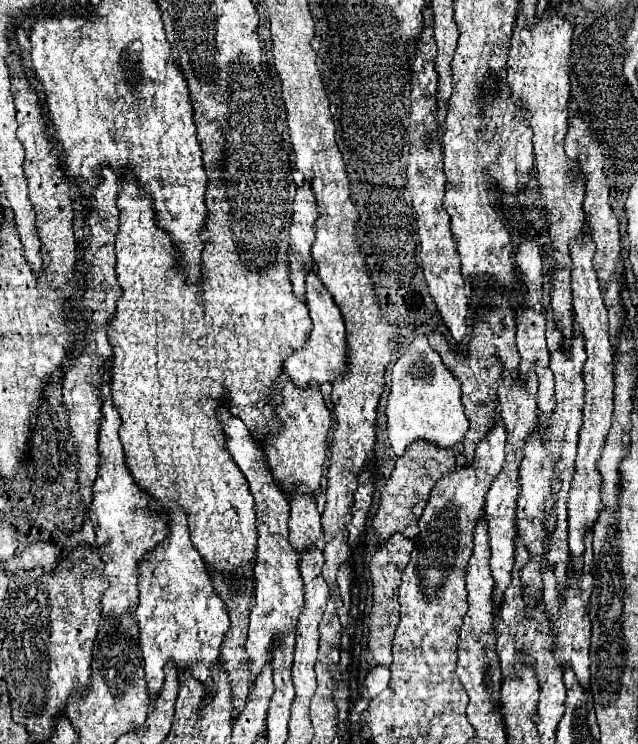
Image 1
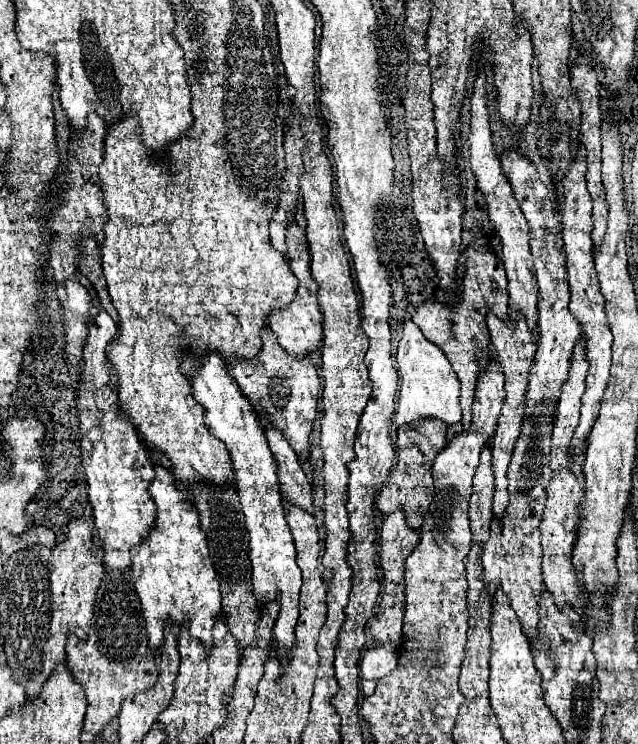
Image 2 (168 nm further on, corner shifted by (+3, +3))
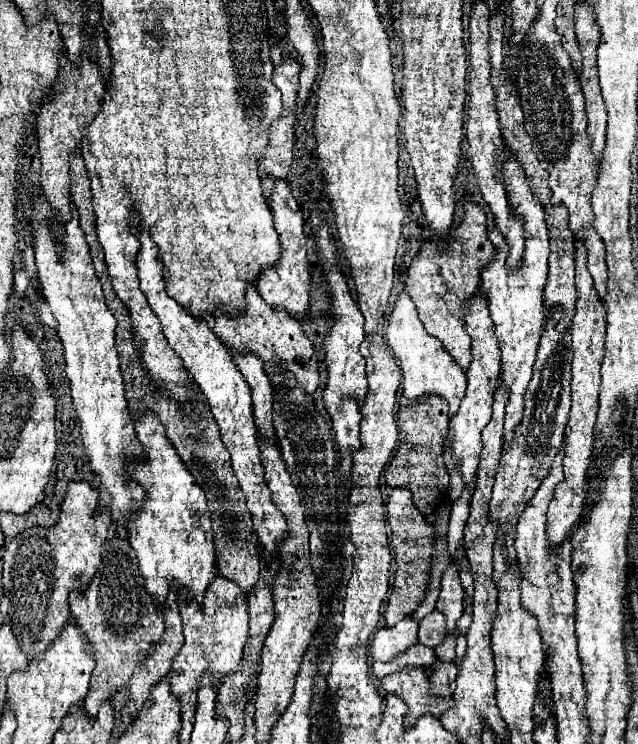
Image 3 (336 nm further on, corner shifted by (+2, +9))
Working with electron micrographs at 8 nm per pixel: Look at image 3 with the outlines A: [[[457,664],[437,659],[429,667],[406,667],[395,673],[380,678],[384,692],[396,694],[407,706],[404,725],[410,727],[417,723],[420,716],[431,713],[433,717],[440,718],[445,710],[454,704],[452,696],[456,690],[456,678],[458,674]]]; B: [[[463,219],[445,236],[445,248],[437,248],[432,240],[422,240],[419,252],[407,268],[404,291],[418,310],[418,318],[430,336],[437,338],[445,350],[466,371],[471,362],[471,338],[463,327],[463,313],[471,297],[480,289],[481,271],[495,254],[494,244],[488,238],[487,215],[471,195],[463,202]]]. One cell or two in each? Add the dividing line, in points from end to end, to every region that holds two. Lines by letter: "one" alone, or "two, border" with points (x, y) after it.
A: two, border (426, 667), (425, 673), (428, 678), (430, 692), (436, 696), (451, 699)
B: one

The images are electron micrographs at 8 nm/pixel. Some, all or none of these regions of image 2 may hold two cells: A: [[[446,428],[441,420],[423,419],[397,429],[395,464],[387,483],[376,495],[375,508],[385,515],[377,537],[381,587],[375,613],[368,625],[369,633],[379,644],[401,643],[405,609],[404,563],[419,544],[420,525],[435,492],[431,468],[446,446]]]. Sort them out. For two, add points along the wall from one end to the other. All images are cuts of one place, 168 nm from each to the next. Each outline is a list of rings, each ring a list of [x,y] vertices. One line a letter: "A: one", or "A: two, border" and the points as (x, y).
A: two, border (385, 515), (399, 509), (404, 515), (405, 522), (418, 531)

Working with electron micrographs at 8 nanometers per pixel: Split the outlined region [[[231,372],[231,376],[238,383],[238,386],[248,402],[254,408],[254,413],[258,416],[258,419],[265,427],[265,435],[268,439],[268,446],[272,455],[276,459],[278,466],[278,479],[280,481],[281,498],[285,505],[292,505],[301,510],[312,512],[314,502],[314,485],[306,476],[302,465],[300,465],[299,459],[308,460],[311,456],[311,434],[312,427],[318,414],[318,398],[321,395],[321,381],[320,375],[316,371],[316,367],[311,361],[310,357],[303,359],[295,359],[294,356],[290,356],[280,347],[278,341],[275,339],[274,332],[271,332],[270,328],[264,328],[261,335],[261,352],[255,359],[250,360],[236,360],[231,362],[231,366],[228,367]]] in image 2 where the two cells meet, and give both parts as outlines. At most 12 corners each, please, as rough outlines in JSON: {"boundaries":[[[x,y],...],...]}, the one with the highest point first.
{"boundaries":[[[270,328],[231,376],[261,423],[311,456],[321,395],[310,357]],[[264,424],[283,503],[312,512],[314,485],[280,430]]]}

